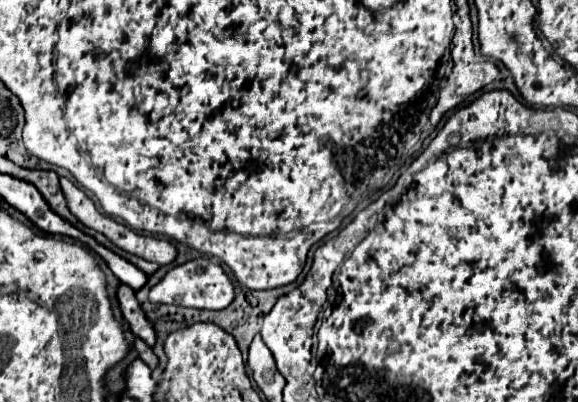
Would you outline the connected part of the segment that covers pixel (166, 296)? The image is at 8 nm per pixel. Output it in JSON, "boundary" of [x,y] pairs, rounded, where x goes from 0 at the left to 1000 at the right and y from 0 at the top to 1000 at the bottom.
{"boundary":[[[337,642],[320,657],[303,662],[292,672],[261,721],[258,746],[275,756],[306,756],[306,761],[330,761],[330,766],[355,766],[355,771],[386,771],[403,746],[403,706],[396,687],[382,672],[379,652],[365,642]]]}

